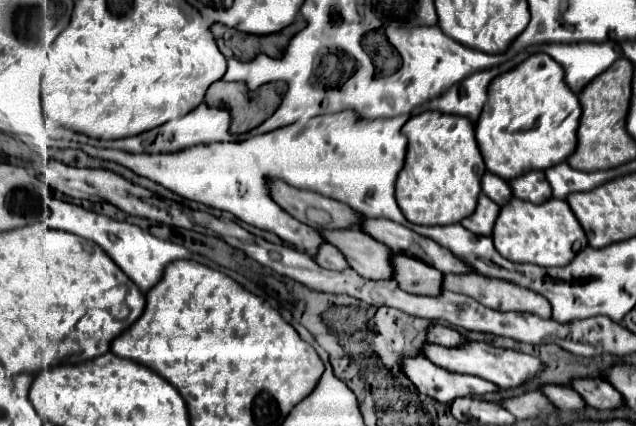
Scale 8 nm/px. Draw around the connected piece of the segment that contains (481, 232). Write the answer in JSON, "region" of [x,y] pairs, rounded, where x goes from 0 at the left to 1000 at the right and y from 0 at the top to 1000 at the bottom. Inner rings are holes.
{"region":[[[761,455],[752,465],[752,484],[748,493],[730,512],[723,526],[730,535],[736,535],[739,545],[752,549],[752,554],[770,554],[774,549],[774,535],[777,535],[777,521],[780,521],[780,507],[783,507],[783,484],[780,474],[774,474],[770,465],[764,465]]]}

